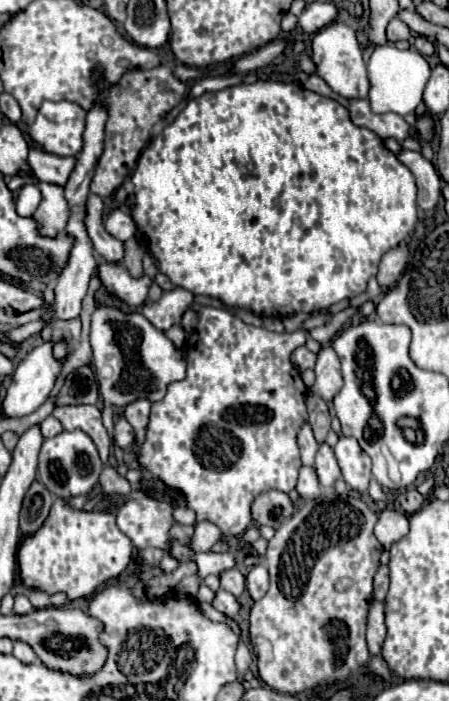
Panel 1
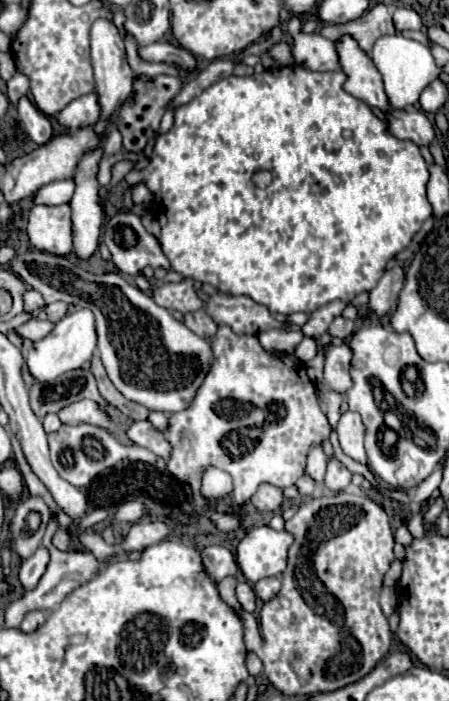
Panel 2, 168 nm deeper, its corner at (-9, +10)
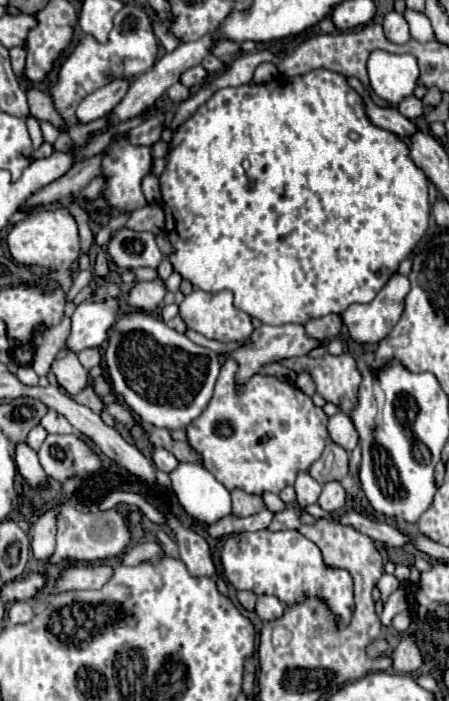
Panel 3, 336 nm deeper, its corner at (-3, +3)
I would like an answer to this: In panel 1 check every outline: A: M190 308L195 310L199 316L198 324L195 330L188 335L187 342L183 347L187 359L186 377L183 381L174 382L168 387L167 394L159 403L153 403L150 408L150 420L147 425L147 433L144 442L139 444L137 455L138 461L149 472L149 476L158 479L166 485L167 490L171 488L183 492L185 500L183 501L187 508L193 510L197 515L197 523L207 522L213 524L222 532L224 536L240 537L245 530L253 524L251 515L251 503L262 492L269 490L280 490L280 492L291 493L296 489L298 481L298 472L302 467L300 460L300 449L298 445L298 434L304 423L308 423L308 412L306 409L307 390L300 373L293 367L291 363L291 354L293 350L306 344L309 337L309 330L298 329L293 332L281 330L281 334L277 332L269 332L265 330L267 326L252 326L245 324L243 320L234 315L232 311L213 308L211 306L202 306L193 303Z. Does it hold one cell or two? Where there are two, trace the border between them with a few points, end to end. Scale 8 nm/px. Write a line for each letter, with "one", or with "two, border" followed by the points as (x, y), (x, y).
A: one

